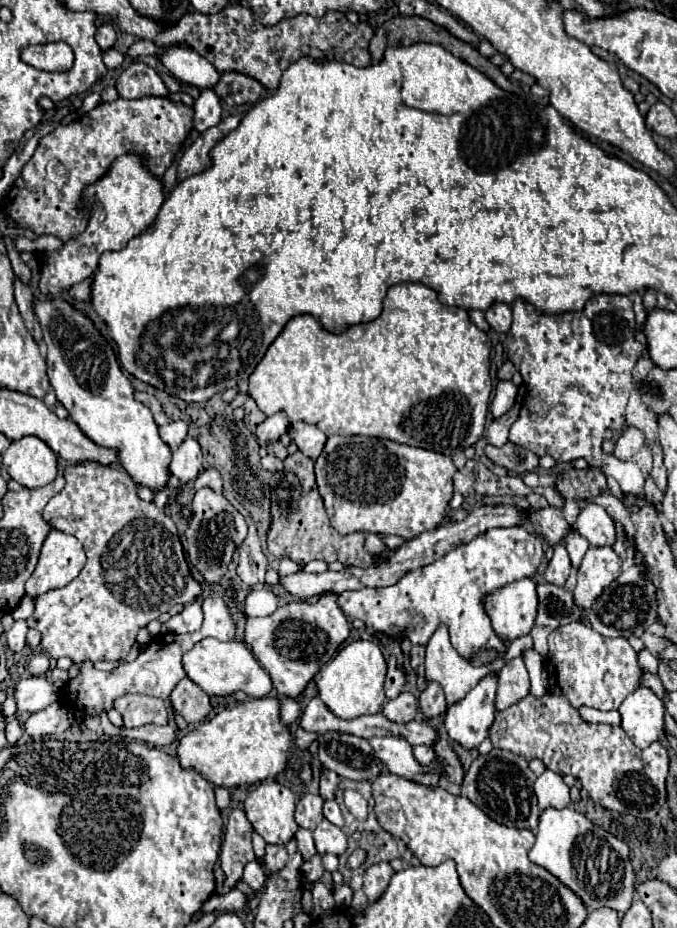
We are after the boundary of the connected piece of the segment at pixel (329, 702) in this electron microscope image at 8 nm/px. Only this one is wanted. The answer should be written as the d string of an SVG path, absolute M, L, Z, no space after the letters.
M357 640L349 646L341 648L337 656L323 664L321 670L315 676L319 698L325 702L325 706L337 714L341 720L353 720L363 714L375 714L381 710L381 704L385 702L383 692L383 680L387 672L387 662L383 658L381 648L371 640Z

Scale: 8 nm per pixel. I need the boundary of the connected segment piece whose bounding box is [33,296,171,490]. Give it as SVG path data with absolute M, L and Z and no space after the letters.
M33 298L33 310L37 314L37 320L43 328L43 340L47 344L47 374L49 382L57 394L57 400L69 410L69 416L73 422L79 424L79 428L99 446L105 448L117 448L119 450L119 462L127 470L127 474L141 486L147 488L161 488L169 480L169 462L171 462L171 450L169 446L159 438L157 424L153 420L153 414L147 406L137 402L133 398L135 388L131 380L121 372L121 366L117 362L113 346L101 336L97 326L75 306L65 302L63 298Z

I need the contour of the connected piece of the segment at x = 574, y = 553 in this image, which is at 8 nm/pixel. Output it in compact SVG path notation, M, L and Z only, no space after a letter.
M573 532L573 534L567 538L567 552L569 552L569 558L571 558L571 566L573 566L573 568L577 568L577 566L581 564L581 558L585 556L587 548L589 548L589 542L587 542L585 538L581 538L579 534Z

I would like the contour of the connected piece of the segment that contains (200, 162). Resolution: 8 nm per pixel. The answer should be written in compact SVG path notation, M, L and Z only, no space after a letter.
M229 116L229 118L223 118L217 126L209 128L207 132L203 132L203 134L185 150L185 154L181 156L179 168L177 168L177 180L183 182L183 180L189 178L189 176L195 176L195 174L205 172L205 170L211 166L211 158L209 158L211 148L213 148L221 138L225 138L225 134L229 134L231 130L235 130L237 124L239 124L239 118L237 118L237 116Z

